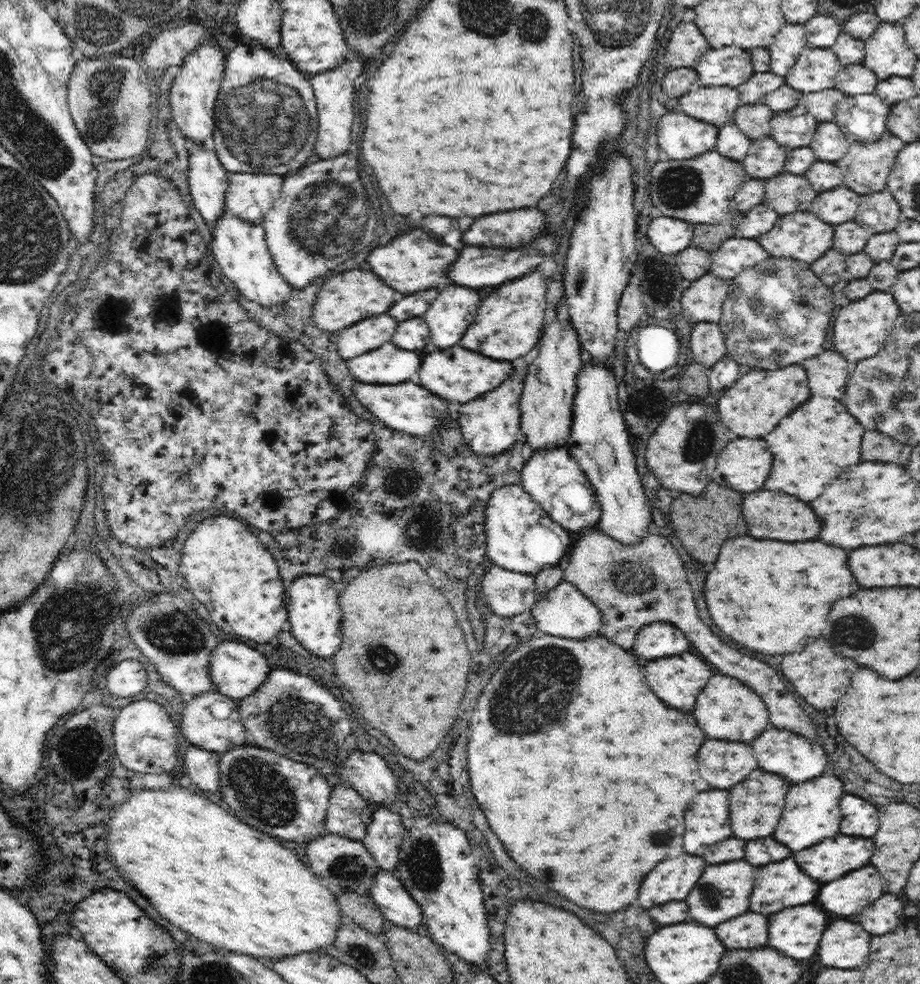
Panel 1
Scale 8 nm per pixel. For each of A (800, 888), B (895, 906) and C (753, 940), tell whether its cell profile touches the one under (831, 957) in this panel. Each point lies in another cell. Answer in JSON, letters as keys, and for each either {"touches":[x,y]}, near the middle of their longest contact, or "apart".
{"A":"apart","B":{"touches":[862,926]},"C":"apart"}

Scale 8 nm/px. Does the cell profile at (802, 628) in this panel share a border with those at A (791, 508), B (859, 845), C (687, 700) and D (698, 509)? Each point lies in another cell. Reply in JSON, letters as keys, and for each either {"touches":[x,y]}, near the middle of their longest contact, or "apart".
{"A":{"touches":[780,539]},"B":"apart","C":"apart","D":{"touches":[724,541]}}

